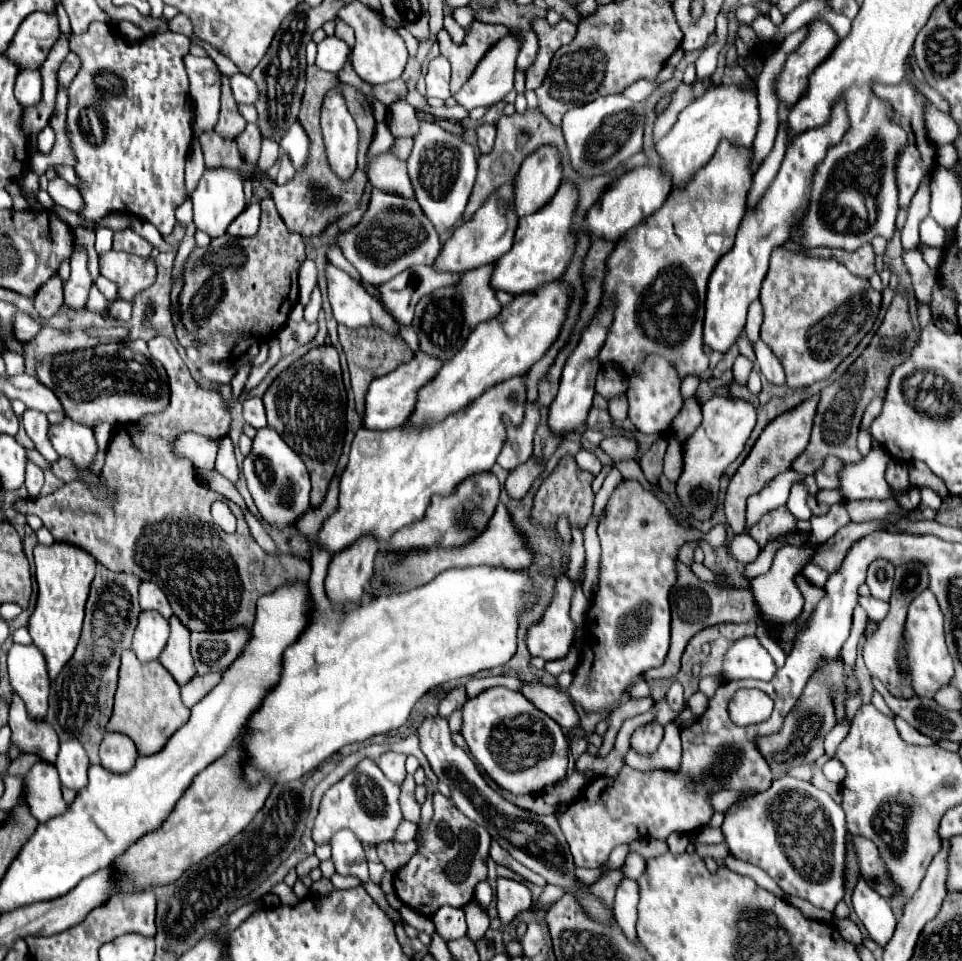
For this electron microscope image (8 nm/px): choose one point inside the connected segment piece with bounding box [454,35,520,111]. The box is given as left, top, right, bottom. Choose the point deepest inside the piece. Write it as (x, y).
(492, 81)

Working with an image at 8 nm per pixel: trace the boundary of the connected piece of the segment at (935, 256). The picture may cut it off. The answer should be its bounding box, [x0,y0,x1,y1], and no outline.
[922,247,942,269]

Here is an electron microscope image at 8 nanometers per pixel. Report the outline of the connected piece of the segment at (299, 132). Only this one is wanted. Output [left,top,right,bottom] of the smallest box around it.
[280,123,308,169]

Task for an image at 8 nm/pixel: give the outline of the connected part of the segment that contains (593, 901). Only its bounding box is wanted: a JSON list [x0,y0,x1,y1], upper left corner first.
[416,715,610,921]

